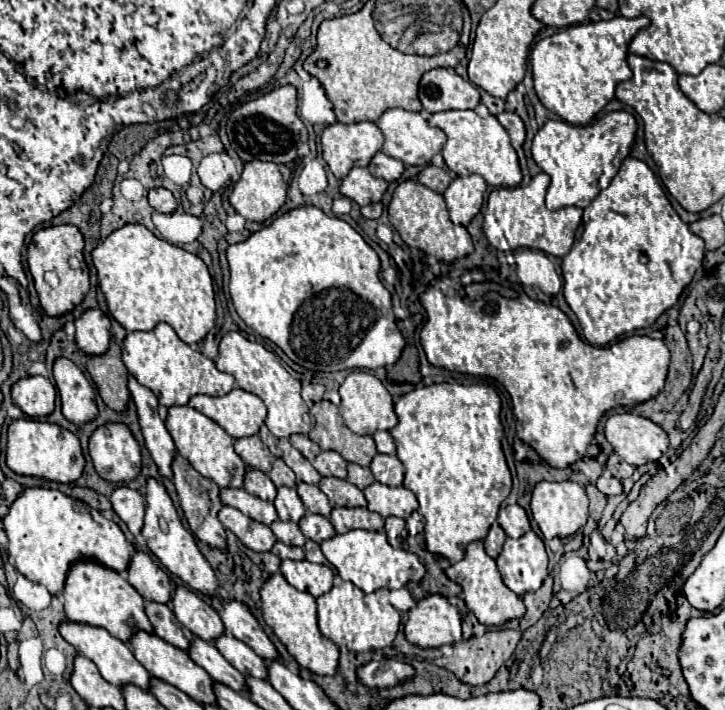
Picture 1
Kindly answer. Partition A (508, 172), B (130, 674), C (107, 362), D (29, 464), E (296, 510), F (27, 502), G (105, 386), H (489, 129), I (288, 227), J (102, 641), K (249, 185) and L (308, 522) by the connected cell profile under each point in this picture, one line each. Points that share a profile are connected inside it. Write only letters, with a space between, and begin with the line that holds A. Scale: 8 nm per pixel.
A H
B J
C G
D
E
F
I
K
L

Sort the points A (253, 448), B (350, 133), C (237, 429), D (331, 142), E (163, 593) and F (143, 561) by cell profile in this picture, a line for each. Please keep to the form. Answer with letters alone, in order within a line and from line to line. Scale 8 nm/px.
A
B D
C
E F

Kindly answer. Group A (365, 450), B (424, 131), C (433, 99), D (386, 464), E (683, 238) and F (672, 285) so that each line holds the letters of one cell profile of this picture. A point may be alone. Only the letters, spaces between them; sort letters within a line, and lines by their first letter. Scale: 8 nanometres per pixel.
A
B
C
D
E F

